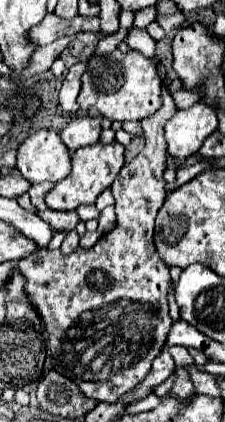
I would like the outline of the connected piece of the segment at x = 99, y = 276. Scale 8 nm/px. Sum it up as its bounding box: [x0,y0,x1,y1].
[17,26,177,402]

